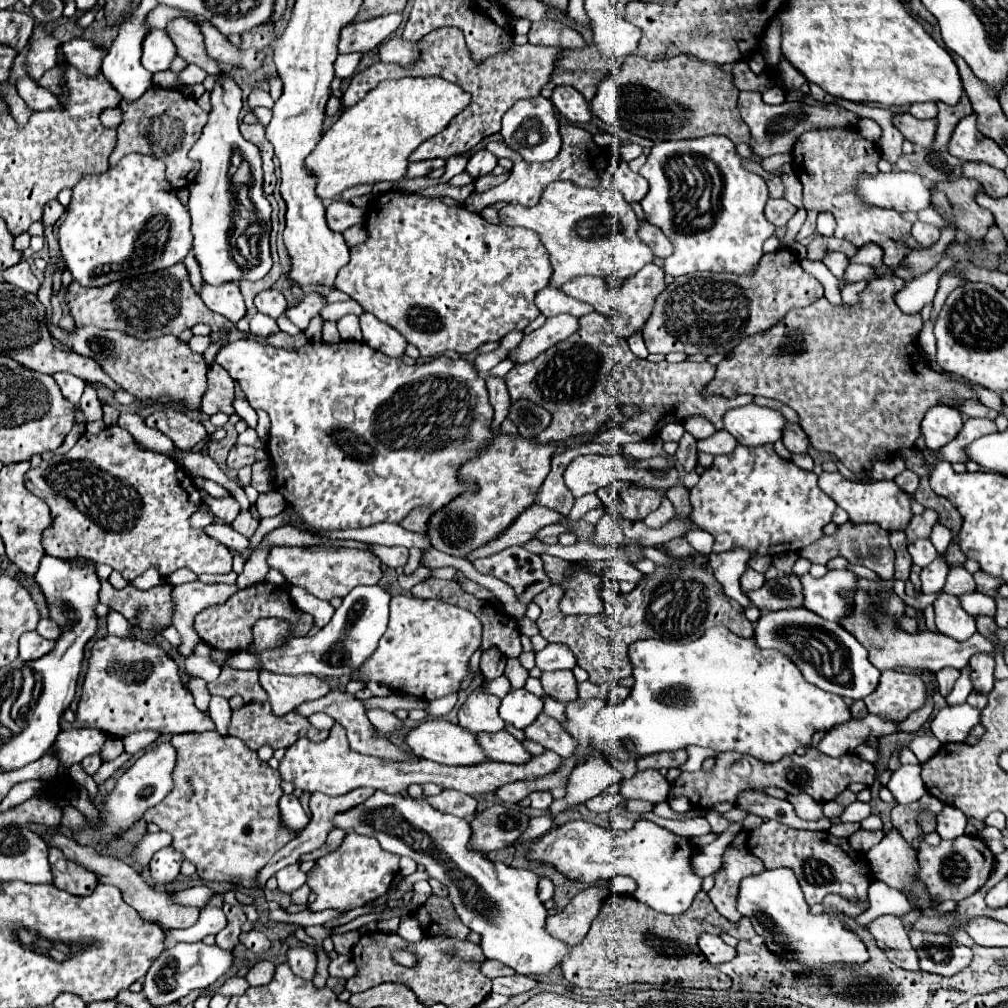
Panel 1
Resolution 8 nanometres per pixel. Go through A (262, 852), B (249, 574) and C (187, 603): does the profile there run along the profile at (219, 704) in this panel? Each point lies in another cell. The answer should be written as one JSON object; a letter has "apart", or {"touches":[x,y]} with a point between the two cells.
{"A":{"touches":[220,734]},"B":"apart","C":"apart"}

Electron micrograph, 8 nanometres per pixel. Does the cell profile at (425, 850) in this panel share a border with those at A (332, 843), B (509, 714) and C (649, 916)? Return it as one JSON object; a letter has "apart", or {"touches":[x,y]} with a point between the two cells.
{"A":{"touches":[341,828]},"B":"apart","C":{"touches":[566,957]}}

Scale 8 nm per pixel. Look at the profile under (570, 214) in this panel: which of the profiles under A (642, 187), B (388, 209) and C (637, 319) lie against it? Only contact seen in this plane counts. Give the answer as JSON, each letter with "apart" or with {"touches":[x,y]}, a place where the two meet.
{"A":{"touches":[621,194]},"B":{"touches":[540,242]},"C":{"touches":[581,276]}}

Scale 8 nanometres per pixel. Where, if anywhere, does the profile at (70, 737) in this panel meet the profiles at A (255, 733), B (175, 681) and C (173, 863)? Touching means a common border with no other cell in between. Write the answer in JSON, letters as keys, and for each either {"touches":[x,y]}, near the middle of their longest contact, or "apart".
{"A":"apart","B":{"touches":[92,728]},"C":"apart"}

